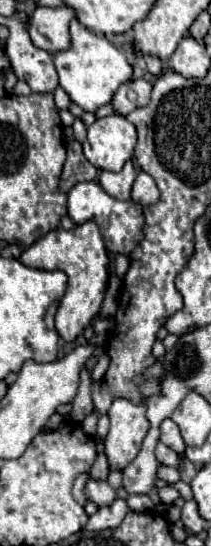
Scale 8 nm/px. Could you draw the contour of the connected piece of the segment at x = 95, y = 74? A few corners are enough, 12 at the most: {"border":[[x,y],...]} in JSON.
{"border":[[71,19],[55,53],[59,85],[83,111],[111,103],[131,65]]}

